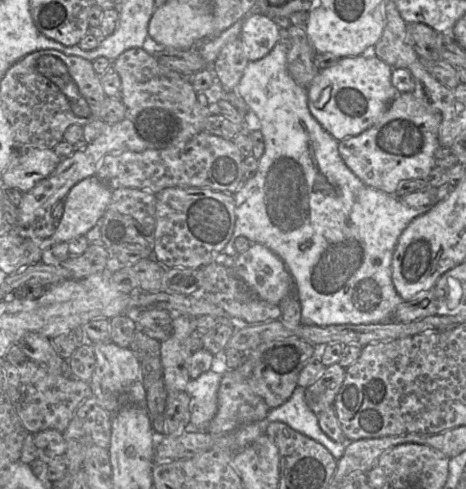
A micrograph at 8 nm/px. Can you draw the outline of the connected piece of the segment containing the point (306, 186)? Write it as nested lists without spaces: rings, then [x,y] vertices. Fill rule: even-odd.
[[[277,43],[272,51],[257,61],[246,66],[236,92],[256,115],[265,150],[258,160],[258,169],[254,177],[244,181],[234,196],[236,223],[233,234],[222,253],[236,258],[234,241],[240,236],[246,237],[252,244],[259,243],[274,252],[285,264],[293,278],[294,292],[301,305],[301,323],[315,326],[341,324],[372,324],[391,321],[398,305],[403,302],[392,281],[392,258],[398,239],[410,222],[429,211],[432,206],[412,208],[404,204],[393,194],[386,194],[365,185],[344,163],[338,151],[338,143],[312,116],[308,108],[308,90],[297,84],[288,72],[287,52],[285,45]]]

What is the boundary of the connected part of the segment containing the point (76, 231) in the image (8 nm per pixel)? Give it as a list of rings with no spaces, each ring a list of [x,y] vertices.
[[[96,175],[74,185],[64,199],[64,212],[53,234],[53,246],[85,236],[101,220],[111,194],[112,190]]]

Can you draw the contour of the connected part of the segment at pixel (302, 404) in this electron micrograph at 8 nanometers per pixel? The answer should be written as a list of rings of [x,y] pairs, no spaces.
[[[297,386],[285,403],[270,409],[266,420],[283,422],[297,432],[314,439],[325,446],[337,461],[344,454],[346,443],[333,441],[321,430],[316,414],[306,403],[303,387]]]

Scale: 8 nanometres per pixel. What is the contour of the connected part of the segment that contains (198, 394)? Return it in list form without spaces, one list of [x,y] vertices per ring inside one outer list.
[[[209,370],[186,386],[190,396],[190,428],[205,430],[217,412],[217,393],[222,375]]]

